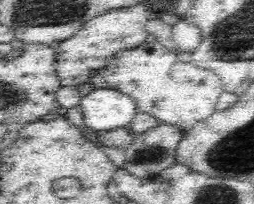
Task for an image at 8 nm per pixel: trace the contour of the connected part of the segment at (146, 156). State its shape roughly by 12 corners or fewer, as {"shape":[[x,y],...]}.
{"shape":[[182,128],[136,135],[124,168],[145,180],[174,166]]}

